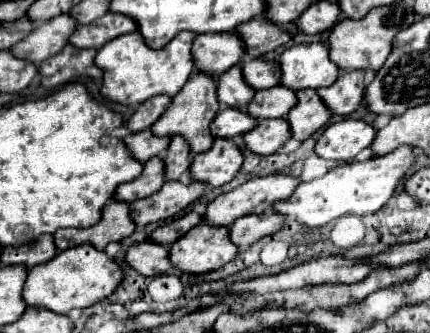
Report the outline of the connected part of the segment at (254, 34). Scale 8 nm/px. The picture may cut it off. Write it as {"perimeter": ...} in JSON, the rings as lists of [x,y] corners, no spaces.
{"perimeter":[[[254,17],[252,21],[246,21],[244,25],[238,25],[234,31],[250,57],[262,57],[268,51],[274,51],[280,45],[286,45],[290,41],[290,35],[284,33],[278,25],[266,21],[264,17]]]}

